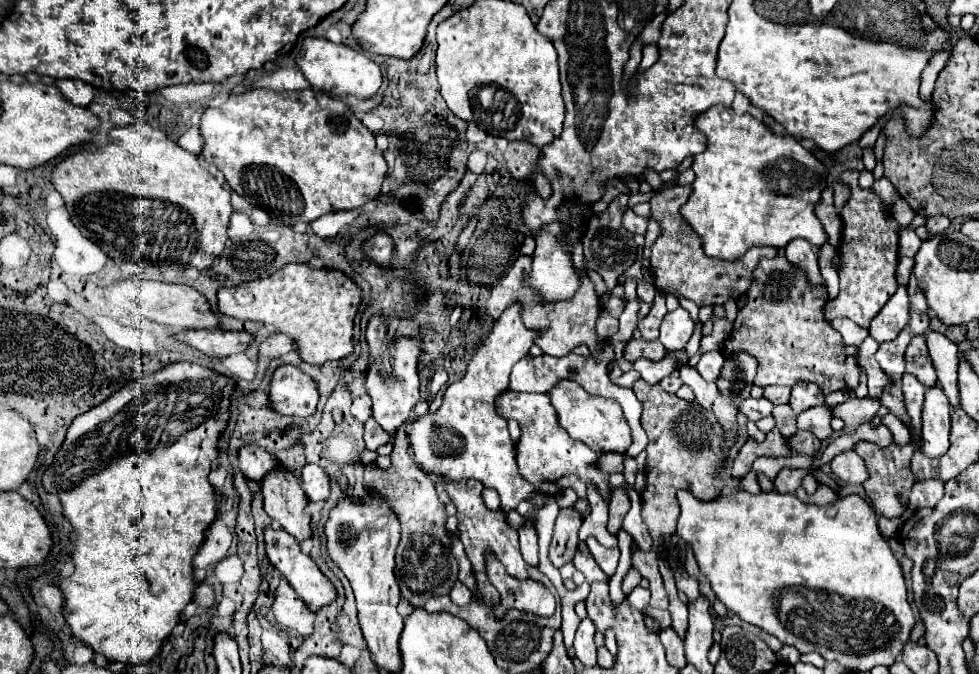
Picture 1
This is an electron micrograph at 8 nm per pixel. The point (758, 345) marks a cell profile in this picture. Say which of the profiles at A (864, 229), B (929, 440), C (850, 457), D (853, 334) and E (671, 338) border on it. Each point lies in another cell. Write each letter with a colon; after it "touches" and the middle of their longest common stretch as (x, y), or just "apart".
A: touches (823, 311)
B: apart
C: apart
D: touches (840, 335)
E: apart

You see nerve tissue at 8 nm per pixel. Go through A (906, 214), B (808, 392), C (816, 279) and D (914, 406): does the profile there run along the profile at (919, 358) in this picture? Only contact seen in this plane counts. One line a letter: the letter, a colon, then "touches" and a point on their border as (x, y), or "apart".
A: apart
B: apart
C: apart
D: touches (916, 379)

